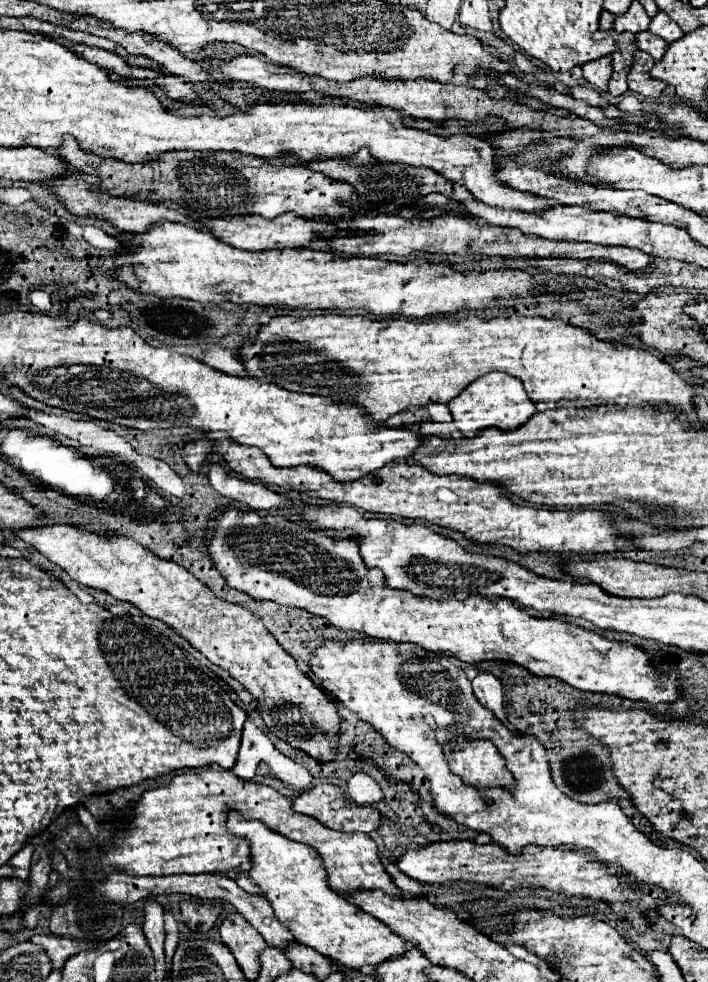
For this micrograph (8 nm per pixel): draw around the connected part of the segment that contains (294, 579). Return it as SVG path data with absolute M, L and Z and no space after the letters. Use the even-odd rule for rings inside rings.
M221 508L213 514L213 520L207 524L207 540L209 540L209 546L207 546L209 558L213 560L221 576L227 580L229 588L241 590L253 596L255 600L273 600L283 606L307 610L315 616L329 620L329 624L333 624L339 630L355 630L377 640L413 642L429 652L453 656L467 664L477 664L483 660L513 662L527 668L535 676L555 676L583 692L615 694L629 700L643 700L653 706L659 702L673 704L683 694L683 688L677 676L659 676L659 672L651 668L651 658L639 646L607 640L601 634L593 630L583 630L573 622L555 620L555 618L535 618L527 610L519 608L515 602L503 600L499 596L489 596L489 598L467 596L465 600L457 600L457 598L431 600L431 598L417 598L411 592L387 588L387 584L383 584L383 572L375 568L367 568L363 564L363 558L359 556L357 540L337 540L325 534L319 534L287 516L243 512L237 508Z

